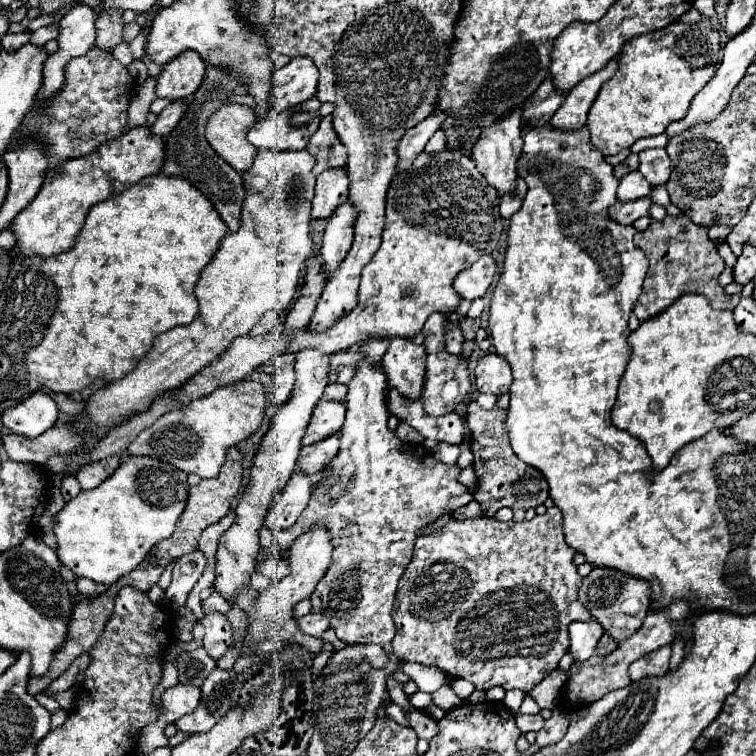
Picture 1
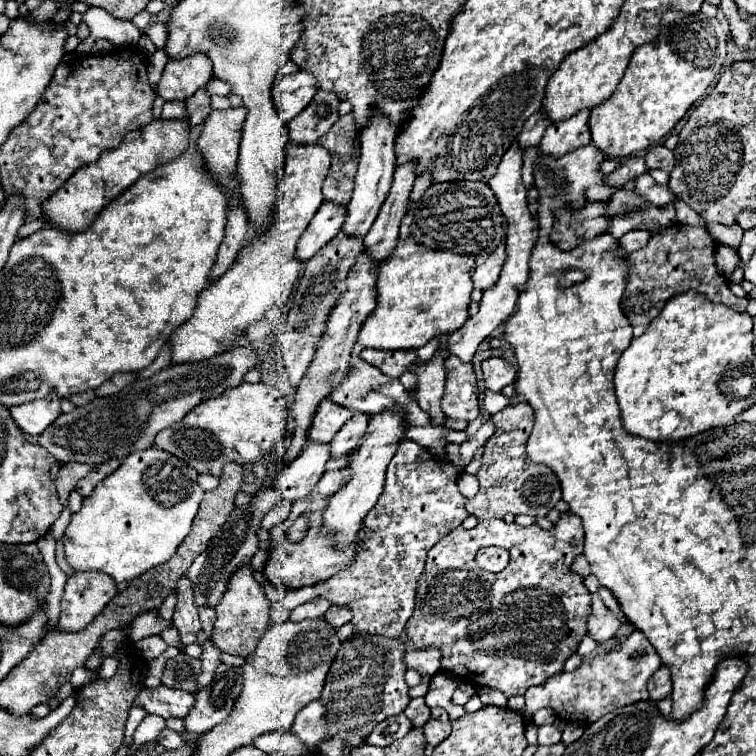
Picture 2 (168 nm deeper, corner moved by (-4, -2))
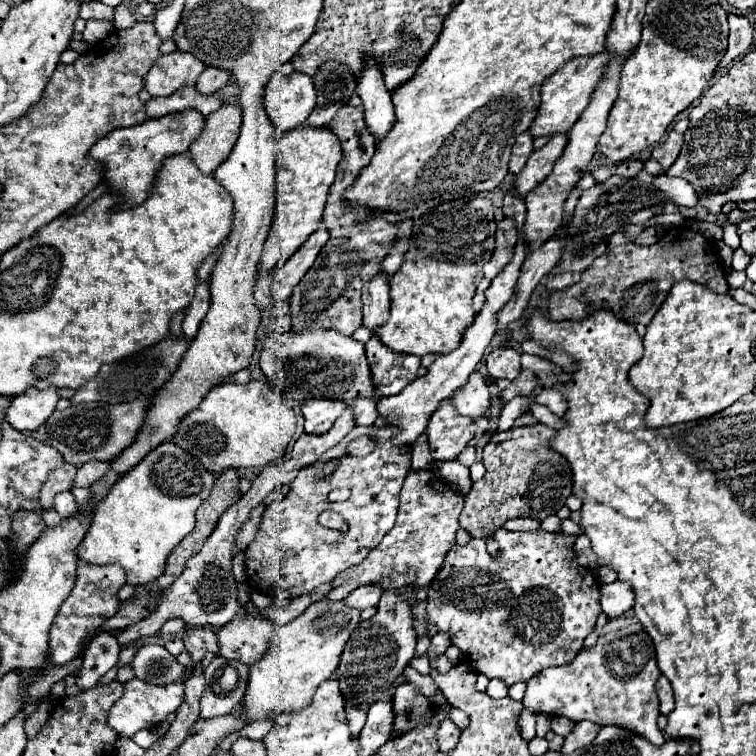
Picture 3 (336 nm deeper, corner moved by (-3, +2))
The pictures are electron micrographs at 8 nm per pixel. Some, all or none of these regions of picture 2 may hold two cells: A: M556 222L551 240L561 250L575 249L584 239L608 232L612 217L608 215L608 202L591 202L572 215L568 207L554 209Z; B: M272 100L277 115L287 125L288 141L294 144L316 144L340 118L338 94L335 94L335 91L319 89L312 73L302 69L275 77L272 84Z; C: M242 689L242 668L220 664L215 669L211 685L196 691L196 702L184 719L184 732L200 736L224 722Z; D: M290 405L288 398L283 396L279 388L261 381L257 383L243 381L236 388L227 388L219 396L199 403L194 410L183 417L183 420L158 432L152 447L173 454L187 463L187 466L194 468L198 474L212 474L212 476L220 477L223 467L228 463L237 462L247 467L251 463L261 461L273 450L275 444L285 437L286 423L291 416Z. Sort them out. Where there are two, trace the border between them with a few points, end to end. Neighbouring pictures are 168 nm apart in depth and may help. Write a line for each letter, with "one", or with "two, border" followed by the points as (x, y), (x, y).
A: one
B: two, border (319, 89), (298, 114), (286, 124)
C: one
D: one

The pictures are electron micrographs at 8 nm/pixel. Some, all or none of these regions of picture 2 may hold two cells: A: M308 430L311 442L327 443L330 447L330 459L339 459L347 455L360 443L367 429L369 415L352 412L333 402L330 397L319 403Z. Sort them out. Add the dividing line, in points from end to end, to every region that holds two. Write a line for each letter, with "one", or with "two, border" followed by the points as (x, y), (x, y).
A: two, border (354, 413), (339, 428), (327, 443)

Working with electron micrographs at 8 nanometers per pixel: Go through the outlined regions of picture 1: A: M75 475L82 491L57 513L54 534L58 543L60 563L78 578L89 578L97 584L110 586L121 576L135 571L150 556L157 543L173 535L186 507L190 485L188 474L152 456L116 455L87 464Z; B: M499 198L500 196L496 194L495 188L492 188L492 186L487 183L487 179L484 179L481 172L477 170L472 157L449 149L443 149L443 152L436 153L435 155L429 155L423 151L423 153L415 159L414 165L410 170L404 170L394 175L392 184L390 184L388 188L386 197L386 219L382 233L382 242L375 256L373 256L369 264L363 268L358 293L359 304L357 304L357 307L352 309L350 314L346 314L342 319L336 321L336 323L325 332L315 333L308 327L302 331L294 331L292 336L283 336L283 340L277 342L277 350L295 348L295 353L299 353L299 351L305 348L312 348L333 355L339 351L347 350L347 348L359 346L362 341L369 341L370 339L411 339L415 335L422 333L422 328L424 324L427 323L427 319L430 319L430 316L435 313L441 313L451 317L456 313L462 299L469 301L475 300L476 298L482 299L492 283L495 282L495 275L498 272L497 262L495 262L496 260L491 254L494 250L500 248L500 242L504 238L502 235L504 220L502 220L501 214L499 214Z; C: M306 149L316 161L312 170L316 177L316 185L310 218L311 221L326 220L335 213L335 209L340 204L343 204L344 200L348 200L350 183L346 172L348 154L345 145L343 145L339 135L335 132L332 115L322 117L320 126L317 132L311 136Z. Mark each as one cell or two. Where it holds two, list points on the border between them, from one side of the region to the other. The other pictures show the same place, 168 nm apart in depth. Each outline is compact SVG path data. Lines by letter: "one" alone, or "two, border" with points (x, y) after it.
A: two, border (123, 456), (116, 468), (101, 483), (82, 491)
B: two, border (490, 255), (481, 255), (453, 279), (452, 286), (462, 298)
C: two, border (345, 169), (329, 168), (316, 177)

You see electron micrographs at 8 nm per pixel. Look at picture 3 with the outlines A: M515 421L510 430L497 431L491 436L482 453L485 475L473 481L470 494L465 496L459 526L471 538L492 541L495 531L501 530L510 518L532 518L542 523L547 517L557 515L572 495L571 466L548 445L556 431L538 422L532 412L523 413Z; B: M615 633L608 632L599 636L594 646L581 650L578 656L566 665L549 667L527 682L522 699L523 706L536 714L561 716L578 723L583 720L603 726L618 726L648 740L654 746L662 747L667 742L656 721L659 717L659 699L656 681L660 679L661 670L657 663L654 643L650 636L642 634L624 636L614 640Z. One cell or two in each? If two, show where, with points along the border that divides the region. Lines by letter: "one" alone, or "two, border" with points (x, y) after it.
A: one
B: one

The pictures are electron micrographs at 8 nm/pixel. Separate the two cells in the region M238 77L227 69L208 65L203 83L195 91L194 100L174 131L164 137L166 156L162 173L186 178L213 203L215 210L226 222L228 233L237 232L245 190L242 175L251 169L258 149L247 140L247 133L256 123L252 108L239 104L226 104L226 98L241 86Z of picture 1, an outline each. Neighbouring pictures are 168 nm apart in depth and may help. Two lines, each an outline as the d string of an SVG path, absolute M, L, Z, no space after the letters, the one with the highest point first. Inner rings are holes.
M208 65L203 83L195 91L194 100L183 119L177 123L174 131L164 137L166 144L166 156L162 173L169 176L186 178L192 186L202 192L213 203L215 210L226 222L228 233L237 232L241 225L241 214L245 190L242 174L229 167L207 142L204 132L209 117L224 106L226 98L232 95L232 91L241 86L238 77L228 72L227 69Z
M226 104L209 117L204 136L214 152L242 174L251 169L258 149L247 140L247 133L256 123L252 108Z

